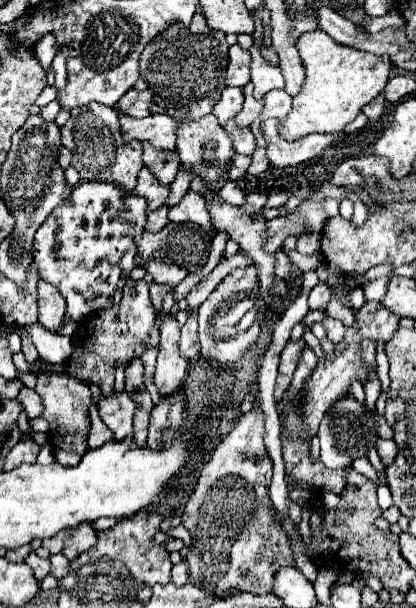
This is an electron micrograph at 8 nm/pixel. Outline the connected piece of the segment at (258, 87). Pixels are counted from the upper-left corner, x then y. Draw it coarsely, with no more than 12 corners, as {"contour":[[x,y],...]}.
{"contour":[[255,20],[251,46],[253,96],[263,100],[269,90],[285,88],[279,66],[261,54],[263,26]]}

